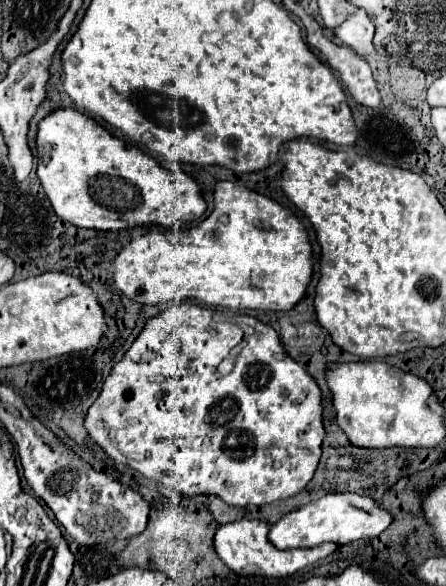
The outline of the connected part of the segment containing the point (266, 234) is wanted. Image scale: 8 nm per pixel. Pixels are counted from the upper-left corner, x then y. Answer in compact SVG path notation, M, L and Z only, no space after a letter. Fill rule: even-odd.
M218 181L214 187L212 213L188 231L150 229L134 237L114 257L114 283L126 297L154 305L154 303L178 303L182 299L198 299L206 305L232 307L232 309L264 309L264 311L288 311L304 295L312 275L312 247L308 233L296 215L280 203L232 181Z

